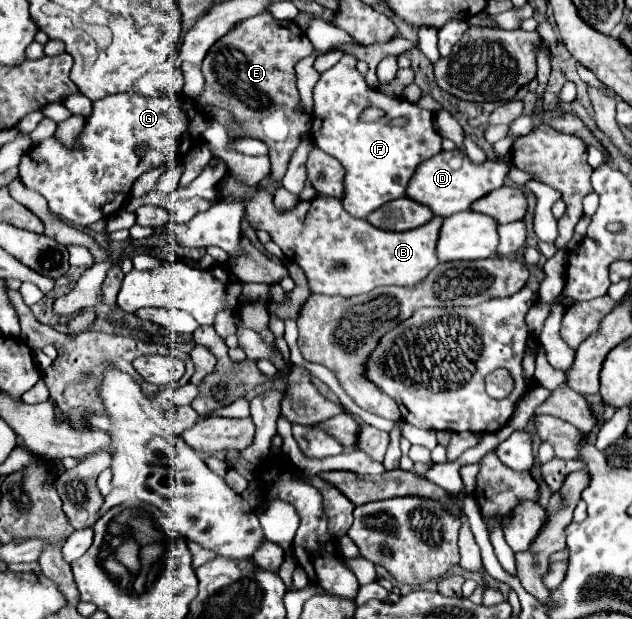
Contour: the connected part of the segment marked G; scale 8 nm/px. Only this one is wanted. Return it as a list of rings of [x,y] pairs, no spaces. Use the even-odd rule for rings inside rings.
[[[135,92],[105,96],[93,102],[91,116],[87,116],[77,138],[77,146],[81,148],[67,148],[61,140],[51,136],[23,154],[19,162],[19,176],[27,188],[39,192],[47,200],[49,210],[55,216],[85,228],[123,208],[133,182],[149,168],[159,166],[161,152],[169,144],[177,144],[179,152],[187,150],[181,148],[179,142],[189,130],[189,116],[183,104],[185,100],[181,100],[179,122],[177,98],[145,98]],[[141,142],[149,146],[143,160],[139,160],[133,152]]]

